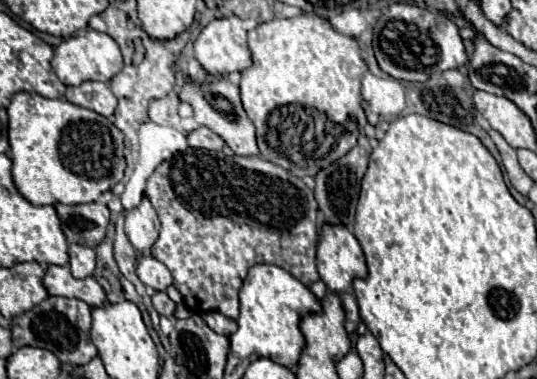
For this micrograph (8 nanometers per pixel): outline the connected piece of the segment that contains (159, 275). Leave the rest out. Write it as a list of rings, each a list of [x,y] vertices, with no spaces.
[[[152,253],[136,255],[136,275],[146,287],[152,287],[156,291],[164,291],[168,285],[172,285],[170,271],[164,263],[154,259]]]

